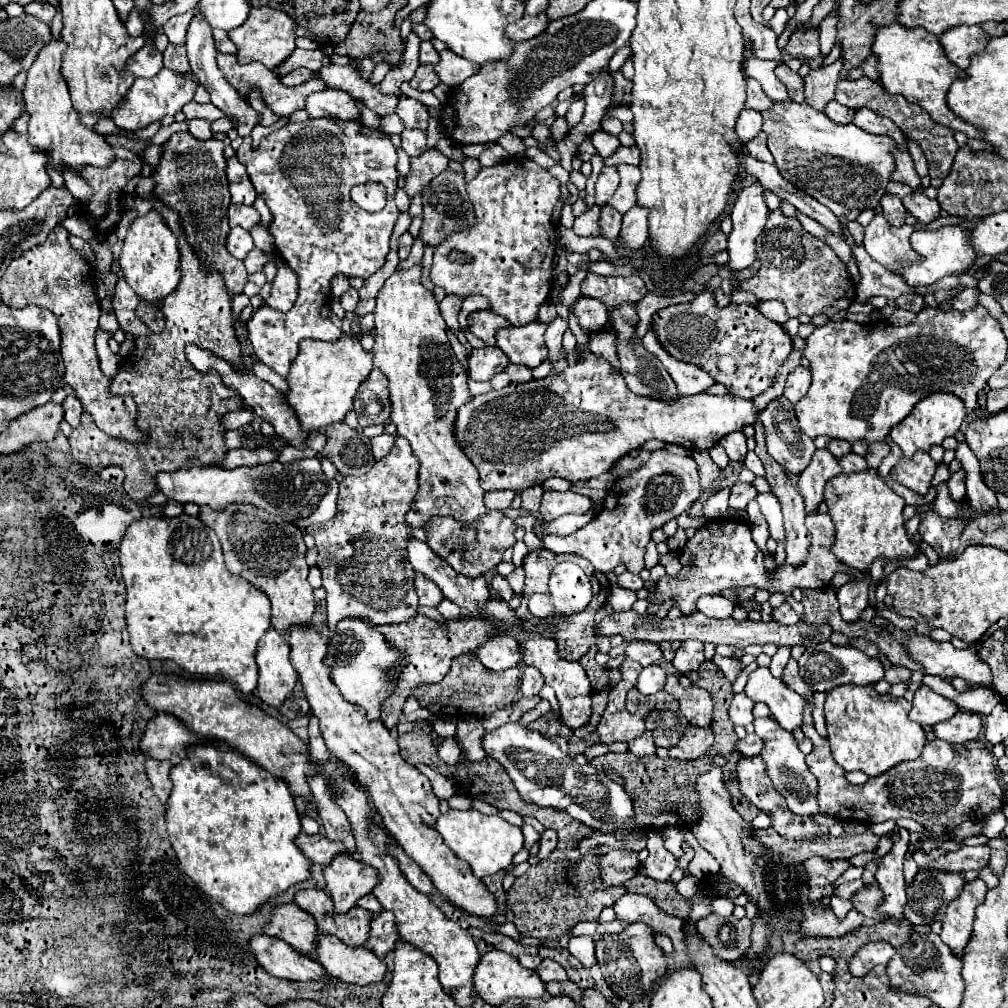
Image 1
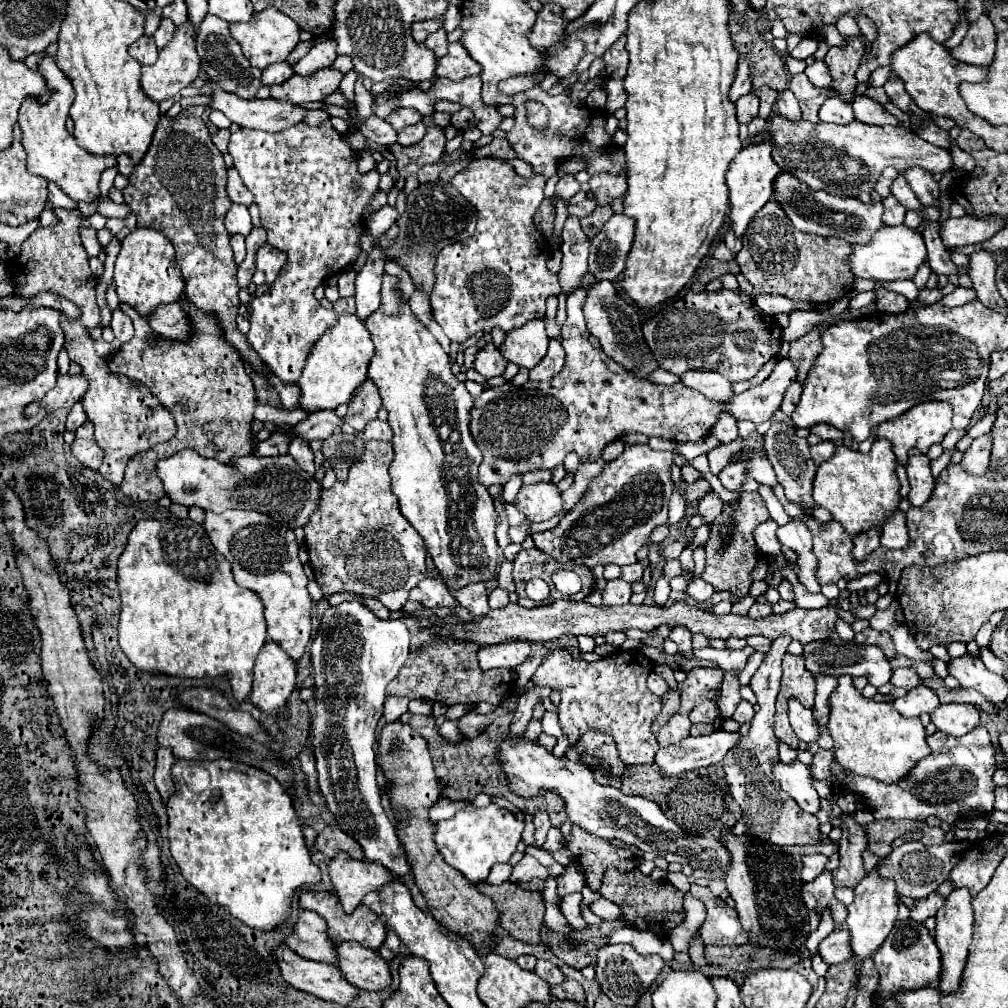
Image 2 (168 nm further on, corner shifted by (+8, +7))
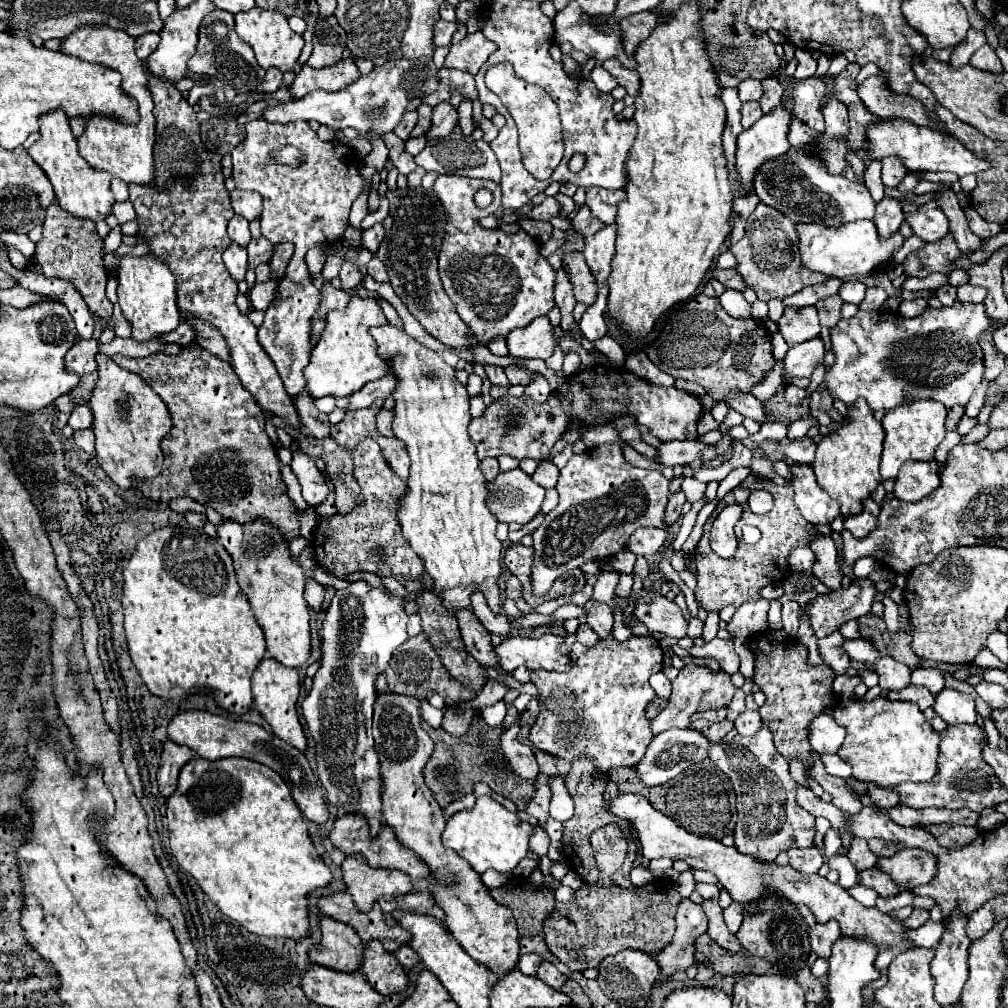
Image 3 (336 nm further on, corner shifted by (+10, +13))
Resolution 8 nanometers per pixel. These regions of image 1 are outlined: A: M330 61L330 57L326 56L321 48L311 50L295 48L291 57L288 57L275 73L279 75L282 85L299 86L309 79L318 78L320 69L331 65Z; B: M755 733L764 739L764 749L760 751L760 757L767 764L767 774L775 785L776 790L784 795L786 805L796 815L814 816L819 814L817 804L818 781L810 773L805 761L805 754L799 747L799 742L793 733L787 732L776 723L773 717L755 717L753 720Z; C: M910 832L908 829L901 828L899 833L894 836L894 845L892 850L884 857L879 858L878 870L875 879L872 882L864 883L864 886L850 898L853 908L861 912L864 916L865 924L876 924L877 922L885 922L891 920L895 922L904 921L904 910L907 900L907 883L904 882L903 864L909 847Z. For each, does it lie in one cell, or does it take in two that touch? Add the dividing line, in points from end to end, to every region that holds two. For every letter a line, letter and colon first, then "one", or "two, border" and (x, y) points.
A: two, border (318, 73), (309, 71), (306, 68), (297, 68), (280, 77)
B: one
C: two, border (875, 878), (881, 893), (880, 899), (876, 904), (876, 912), (885, 919)

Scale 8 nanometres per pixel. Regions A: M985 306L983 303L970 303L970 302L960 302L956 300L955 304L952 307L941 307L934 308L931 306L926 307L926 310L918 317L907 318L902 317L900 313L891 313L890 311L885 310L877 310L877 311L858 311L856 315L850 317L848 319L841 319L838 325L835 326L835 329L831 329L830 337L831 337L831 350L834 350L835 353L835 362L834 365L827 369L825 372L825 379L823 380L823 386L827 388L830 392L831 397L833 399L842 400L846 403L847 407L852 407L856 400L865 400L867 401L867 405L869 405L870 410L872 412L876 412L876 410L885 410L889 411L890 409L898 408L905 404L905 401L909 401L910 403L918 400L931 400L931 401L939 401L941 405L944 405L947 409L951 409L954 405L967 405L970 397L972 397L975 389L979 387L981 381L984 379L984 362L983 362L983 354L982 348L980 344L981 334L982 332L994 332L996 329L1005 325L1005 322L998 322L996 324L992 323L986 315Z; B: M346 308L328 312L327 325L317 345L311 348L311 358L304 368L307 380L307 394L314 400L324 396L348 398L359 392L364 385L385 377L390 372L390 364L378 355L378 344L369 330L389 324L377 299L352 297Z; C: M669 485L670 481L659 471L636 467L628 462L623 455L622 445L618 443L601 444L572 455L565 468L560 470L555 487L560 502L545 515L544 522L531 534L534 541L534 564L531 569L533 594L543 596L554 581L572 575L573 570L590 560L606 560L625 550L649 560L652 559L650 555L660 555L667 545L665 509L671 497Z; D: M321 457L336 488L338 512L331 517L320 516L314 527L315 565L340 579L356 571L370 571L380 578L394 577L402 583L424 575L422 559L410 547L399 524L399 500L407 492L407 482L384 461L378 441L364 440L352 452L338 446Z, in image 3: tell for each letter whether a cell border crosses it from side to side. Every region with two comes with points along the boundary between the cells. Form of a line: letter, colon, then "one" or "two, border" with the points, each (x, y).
A: one
B: one
C: two, border (664, 528), (639, 527), (625, 542), (626, 549)
D: two, border (351, 452), (353, 476), (359, 484), (362, 501), (345, 513), (337, 513)

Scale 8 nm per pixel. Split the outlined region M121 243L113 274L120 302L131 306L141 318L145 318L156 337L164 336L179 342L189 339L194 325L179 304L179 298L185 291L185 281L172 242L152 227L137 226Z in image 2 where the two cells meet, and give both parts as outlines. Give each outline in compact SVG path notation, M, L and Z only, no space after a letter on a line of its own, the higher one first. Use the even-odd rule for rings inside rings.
M137 226L121 243L113 274L113 283L116 284L116 294L120 302L131 306L145 319L151 316L156 306L179 302L185 291L185 281L176 261L172 242L152 227Z
M179 302L156 306L146 321L155 332L156 337L164 336L164 338L179 342L189 339L194 330L190 317L187 316L187 312L184 312Z

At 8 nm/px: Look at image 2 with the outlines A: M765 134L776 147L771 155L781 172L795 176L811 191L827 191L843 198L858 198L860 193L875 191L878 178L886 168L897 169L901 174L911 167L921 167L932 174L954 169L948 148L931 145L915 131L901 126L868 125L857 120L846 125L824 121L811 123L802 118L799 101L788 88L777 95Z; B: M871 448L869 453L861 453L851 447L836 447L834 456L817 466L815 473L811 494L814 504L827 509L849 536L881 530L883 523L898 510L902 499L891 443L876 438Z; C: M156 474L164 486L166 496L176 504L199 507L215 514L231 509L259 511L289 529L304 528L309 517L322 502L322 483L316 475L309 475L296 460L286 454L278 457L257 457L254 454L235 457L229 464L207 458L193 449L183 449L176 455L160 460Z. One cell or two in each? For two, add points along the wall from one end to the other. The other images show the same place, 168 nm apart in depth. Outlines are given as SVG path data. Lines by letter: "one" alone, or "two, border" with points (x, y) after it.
A: two, border (774, 111), (783, 113), (788, 117), (801, 118)
B: one
C: one

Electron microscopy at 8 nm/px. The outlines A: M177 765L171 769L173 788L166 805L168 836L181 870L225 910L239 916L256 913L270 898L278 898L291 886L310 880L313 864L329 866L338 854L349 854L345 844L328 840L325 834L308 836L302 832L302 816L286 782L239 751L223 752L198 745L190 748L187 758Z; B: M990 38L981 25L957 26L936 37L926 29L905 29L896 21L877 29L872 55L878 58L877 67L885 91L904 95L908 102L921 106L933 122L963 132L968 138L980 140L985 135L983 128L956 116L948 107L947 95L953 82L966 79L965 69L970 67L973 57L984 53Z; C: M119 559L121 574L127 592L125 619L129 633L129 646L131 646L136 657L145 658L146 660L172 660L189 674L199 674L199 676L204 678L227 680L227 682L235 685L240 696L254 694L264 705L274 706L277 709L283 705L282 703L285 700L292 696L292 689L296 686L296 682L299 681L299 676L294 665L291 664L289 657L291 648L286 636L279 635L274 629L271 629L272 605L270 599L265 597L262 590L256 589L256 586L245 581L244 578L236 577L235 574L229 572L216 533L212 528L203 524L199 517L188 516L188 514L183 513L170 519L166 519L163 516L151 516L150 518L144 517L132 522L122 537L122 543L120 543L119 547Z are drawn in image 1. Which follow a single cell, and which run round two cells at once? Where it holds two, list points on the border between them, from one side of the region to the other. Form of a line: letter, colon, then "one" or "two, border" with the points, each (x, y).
A: two, border (302, 832), (296, 838), (295, 843), (313, 863)
B: two, border (939, 37), (938, 41), (945, 55), (964, 70)
C: two, border (270, 629), (260, 637), (257, 643), (255, 662), (258, 677), (254, 693)

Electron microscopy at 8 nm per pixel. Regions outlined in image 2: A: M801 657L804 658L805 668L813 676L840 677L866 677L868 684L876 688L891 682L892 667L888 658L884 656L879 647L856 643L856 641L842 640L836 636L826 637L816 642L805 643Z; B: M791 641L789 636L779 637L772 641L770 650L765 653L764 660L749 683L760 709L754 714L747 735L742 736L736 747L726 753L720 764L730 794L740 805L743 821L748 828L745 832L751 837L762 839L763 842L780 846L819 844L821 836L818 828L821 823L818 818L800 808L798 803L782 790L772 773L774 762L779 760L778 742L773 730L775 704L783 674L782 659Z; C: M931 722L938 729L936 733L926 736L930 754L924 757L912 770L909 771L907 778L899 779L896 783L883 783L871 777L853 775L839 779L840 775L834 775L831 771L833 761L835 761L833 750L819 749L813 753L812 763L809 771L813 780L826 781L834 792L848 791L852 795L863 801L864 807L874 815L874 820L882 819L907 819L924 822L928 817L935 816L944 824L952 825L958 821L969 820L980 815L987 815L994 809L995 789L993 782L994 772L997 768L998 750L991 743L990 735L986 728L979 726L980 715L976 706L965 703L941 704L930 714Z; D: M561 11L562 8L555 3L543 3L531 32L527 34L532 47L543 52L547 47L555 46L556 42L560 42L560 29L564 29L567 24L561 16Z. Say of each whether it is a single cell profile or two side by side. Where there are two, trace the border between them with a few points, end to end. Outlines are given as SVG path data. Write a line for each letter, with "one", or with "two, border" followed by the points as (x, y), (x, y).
A: one
B: one
C: two, border (978, 726), (976, 725), (968, 732), (957, 736), (938, 730)
D: one

